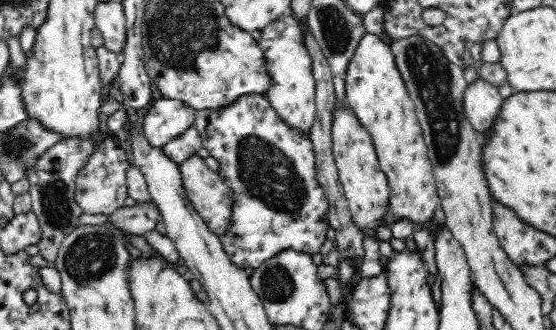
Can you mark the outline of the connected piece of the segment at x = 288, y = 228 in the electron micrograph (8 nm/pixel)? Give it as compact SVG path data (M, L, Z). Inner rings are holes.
M245 94L234 106L224 110L195 111L193 126L199 131L203 148L220 163L218 172L232 190L232 228L226 235L220 235L232 263L244 269L257 268L265 259L270 259L284 248L319 253L330 228L326 221L330 204L317 180L316 155L309 137L286 126L264 94Z

